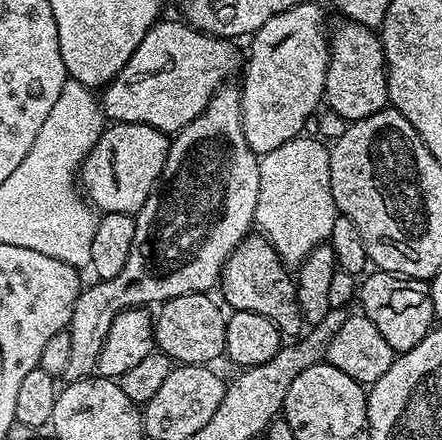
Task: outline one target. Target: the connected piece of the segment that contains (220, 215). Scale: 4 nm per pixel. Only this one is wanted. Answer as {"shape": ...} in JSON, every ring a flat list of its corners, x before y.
{"shape":[[223,87,210,100,208,107,204,107,204,111,196,119,192,119,192,123,188,123,176,134,171,140,170,150,168,151,168,159,164,163,164,171,160,175,154,190,148,195,148,199,144,203,144,207,140,207,134,222,136,223,136,235,132,235,132,251,128,255,128,263,124,263,124,271,120,271,120,275,116,275,116,279,108,279,107,281,95,280,94,285,87,284,82,292,78,294,76,303,72,307,72,319,68,326,68,332,72,339,72,344,68,347,68,363,64,367,61,380,69,383,79,381,85,377,95,376,96,370,99,368,102,359,102,348,108,339,108,331,112,327,112,323,116,319,116,315,120,315,126,309,136,309,139,307,150,307,150,304,161,303,172,299,176,295,188,295,189,293,210,293,211,290,219,284,222,276,222,269,226,265,226,260,232,255,232,251,236,251,238,244,244,240,251,232,254,225,254,216,256,215,256,199,260,195,260,160,259,154,251,151,248,147,248,141,244,139,244,127,242,126,242,94,237,88]]}

